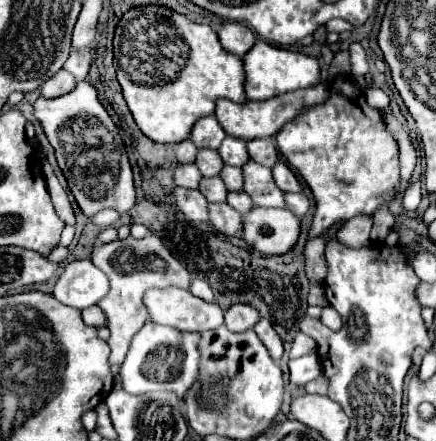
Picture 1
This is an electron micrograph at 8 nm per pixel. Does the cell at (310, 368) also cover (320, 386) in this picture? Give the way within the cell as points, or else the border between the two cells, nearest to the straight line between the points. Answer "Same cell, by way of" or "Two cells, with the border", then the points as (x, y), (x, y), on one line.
Two cells, with the border (304, 387), (311, 381), (317, 380), (320, 376), (324, 376)

